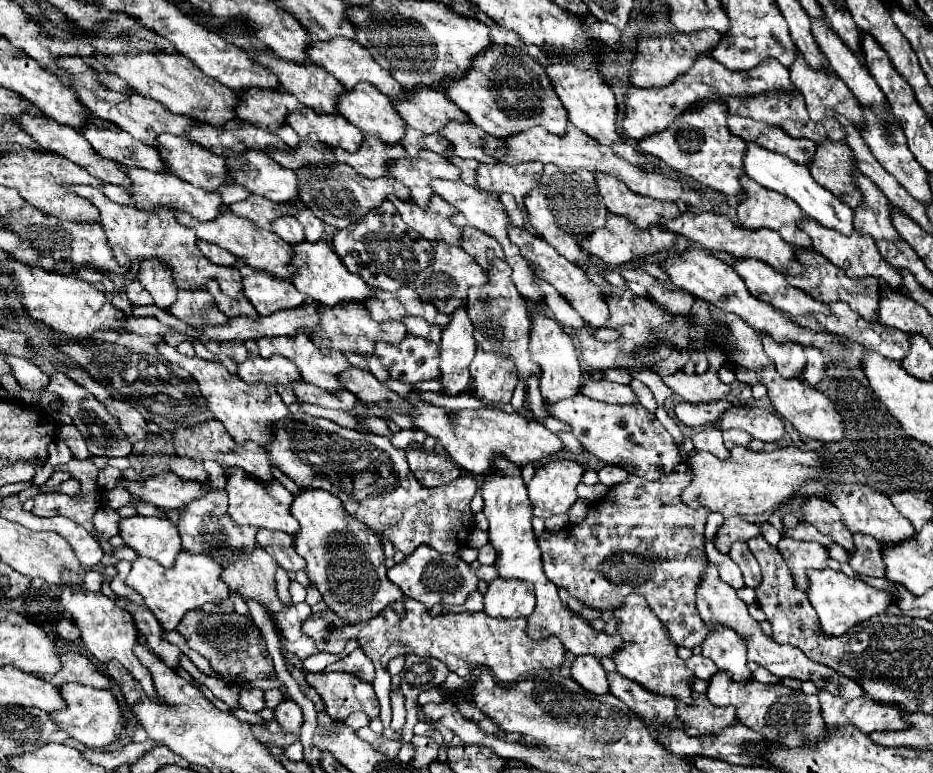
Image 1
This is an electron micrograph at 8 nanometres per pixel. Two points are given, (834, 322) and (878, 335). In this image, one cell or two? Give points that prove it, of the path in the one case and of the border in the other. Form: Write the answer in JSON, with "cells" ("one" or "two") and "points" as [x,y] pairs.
{"cells":"one","points":[[856,333]]}

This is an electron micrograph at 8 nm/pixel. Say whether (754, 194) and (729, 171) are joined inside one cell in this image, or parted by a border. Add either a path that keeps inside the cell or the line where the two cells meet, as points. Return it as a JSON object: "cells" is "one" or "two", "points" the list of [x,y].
{"cells":"two","points":[[738,199],[742,194],[740,175],[744,173]]}

